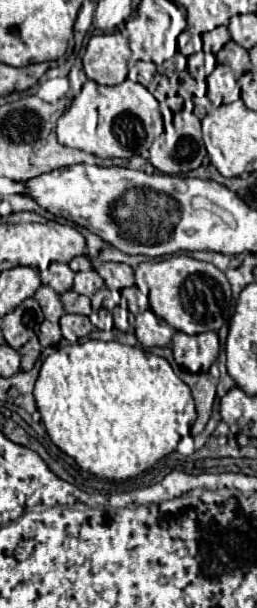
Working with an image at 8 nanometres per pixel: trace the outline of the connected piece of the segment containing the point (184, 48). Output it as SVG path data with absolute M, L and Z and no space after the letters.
M187 30L182 32L178 39L178 52L185 57L202 50L203 42L200 35L192 35Z

